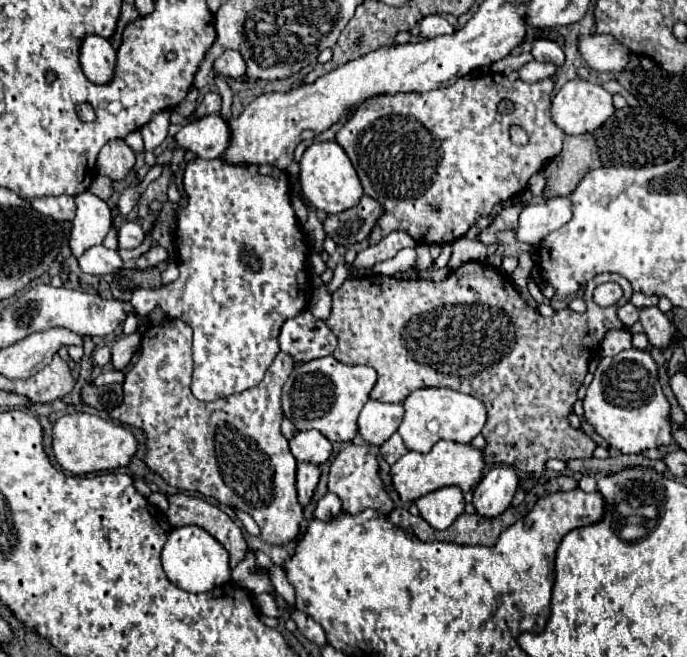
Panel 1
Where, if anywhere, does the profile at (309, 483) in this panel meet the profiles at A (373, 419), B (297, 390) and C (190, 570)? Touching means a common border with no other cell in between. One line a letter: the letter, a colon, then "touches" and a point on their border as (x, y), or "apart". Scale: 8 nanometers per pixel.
A: apart
B: apart
C: apart

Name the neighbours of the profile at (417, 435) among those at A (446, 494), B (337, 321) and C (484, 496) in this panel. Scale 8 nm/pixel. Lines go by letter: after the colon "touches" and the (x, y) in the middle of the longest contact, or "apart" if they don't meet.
A: apart
B: touches (457, 391)
C: apart

